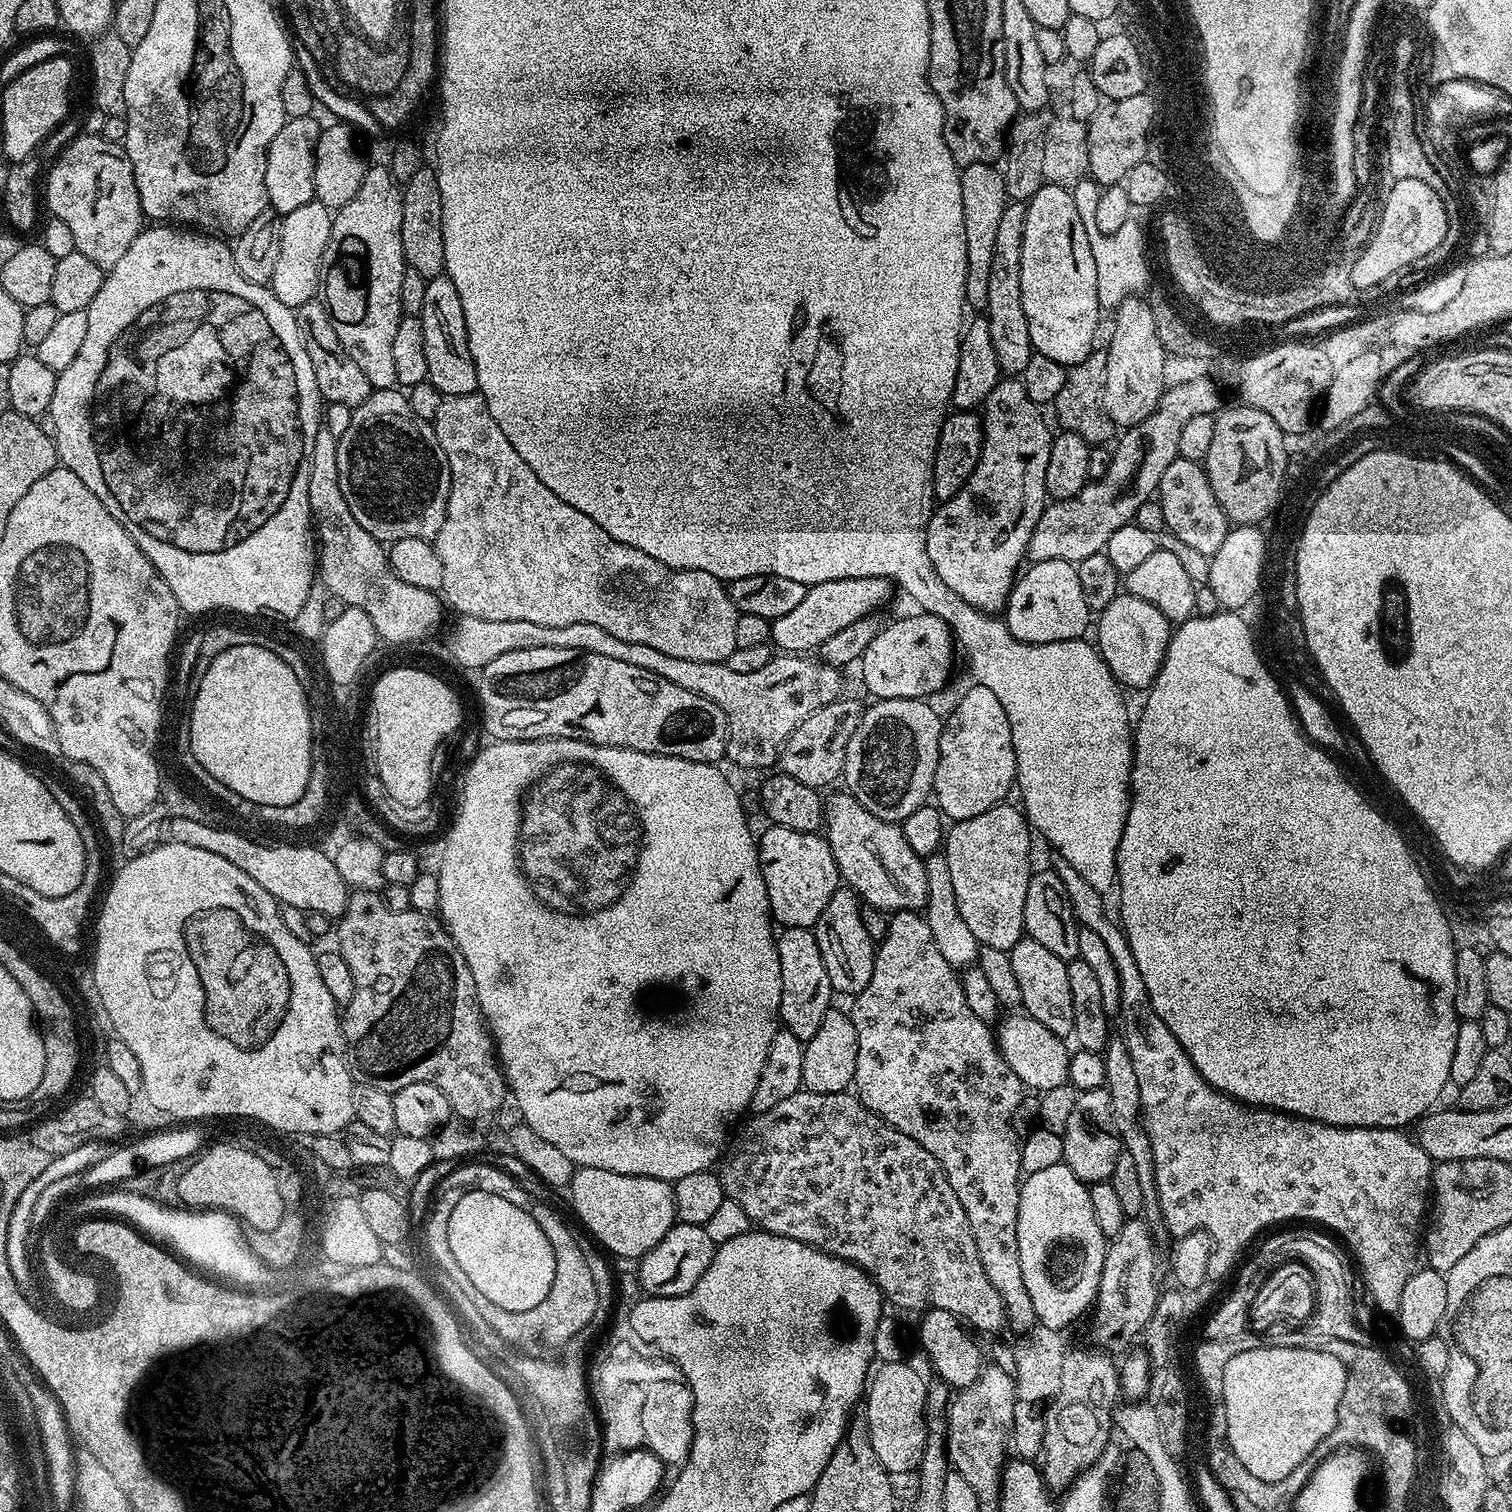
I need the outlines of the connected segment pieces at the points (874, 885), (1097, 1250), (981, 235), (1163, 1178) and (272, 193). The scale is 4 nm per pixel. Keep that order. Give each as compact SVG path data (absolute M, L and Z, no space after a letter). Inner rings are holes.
M839 791L830 793L823 801L822 832L834 854L841 881L867 907L869 904L885 914L920 912L926 902L926 870L922 857L910 850L903 827L870 814L851 792Z
M1068 1165L1049 1166L1039 1174L1024 1176L1018 1198L1018 1258L1022 1262L1022 1278L1030 1294L1030 1303L1041 1325L1068 1330L1084 1311L1095 1305L1100 1289L1106 1237L1098 1230L1098 1218L1090 1206L1088 1185L1083 1184Z
M972 163L961 169L962 218L966 233L966 286L965 305L976 312L986 310L987 287L990 284L991 263L994 260L995 235L999 219L1008 203L1006 182L999 167L993 164Z
M1053 855L1050 864L1051 871L1062 878L1062 886L1066 886L1066 894L1070 898L1070 906L1076 915L1077 924L1094 930L1094 934L1102 937L1104 943L1114 957L1114 966L1118 970L1118 986L1120 987L1120 1011L1118 1019L1124 1027L1123 1039L1130 1050L1130 1062L1134 1062L1134 1070L1138 1073L1138 1094L1142 1094L1142 1110L1140 1115L1144 1122L1144 1129L1150 1138L1150 1150L1154 1154L1154 1178L1156 1179L1156 1189L1158 1190L1158 1200L1160 1202L1160 1217L1162 1224L1168 1227L1168 1232L1172 1238L1179 1238L1191 1232L1208 1232L1212 1239L1212 1253L1210 1254L1210 1266L1208 1275L1214 1281L1220 1280L1236 1264L1236 1259L1240 1256L1240 1251L1259 1234L1263 1228L1268 1228L1271 1224L1280 1224L1283 1220L1313 1220L1316 1224L1325 1224L1328 1228L1340 1232L1340 1236L1352 1247L1352 1252L1356 1255L1356 1260L1360 1263L1360 1268L1364 1271L1364 1284L1368 1287L1370 1295L1376 1299L1376 1304L1382 1311L1394 1314L1398 1310L1398 1301L1402 1298L1402 1289L1406 1287L1406 1282L1415 1274L1418 1267L1418 1257L1422 1252L1422 1225L1426 1220L1426 1205L1430 1200L1430 1185L1432 1182L1433 1161L1428 1159L1419 1144L1411 1135L1394 1128L1341 1128L1339 1124L1324 1124L1320 1120L1305 1120L1303 1116L1293 1116L1286 1112L1278 1112L1270 1108L1262 1108L1250 1104L1241 1104L1239 1100L1234 1100L1227 1096L1225 1092L1218 1091L1190 1062L1186 1050L1170 1034L1170 1026L1158 1018L1154 1006L1150 1002L1150 994L1146 990L1146 982L1142 982L1142 973L1138 970L1138 962L1134 962L1134 954L1130 950L1130 942L1126 938L1123 927L1115 919L1108 917L1108 912L1104 909L1105 897L1094 886L1090 886L1070 862L1063 860L1061 856Z
M315 115L285 119L282 130L278 130L278 134L274 134L274 142L270 142L270 150L266 154L268 208L281 217L316 198L314 158L316 143L322 131L322 124L316 119Z

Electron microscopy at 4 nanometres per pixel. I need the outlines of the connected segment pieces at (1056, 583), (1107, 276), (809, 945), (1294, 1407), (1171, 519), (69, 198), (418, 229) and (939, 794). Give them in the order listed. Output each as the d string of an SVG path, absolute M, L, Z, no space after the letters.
M1037 560L1029 563L1012 585L1007 612L1006 623L1010 634L1031 644L1079 640L1090 628L1090 610L1082 594L1082 585L1078 583L1078 570L1071 560Z
M1128 217L1118 230L1107 233L1099 230L1094 218L1087 221L1086 236L1094 257L1098 298L1103 309L1114 310L1126 298L1139 295L1148 282L1150 274L1146 258L1146 238L1141 226L1135 220L1135 217Z
M784 928L776 936L778 966L782 974L779 1023L802 1042L814 1038L822 1018L833 1007L834 993L830 974L826 974L826 962L822 962L822 950L818 950L818 938L811 928Z
M1245 1347L1230 1362L1226 1362L1224 1375L1224 1404L1227 1446L1238 1454L1242 1466L1266 1482L1278 1482L1290 1474L1333 1430L1338 1418L1338 1406L1346 1386L1346 1370L1338 1358L1317 1350L1302 1348L1247 1348Z
M1174 458L1170 466L1166 466L1166 474L1160 479L1158 503L1165 515L1165 529L1176 535L1179 541L1209 558L1216 553L1218 546L1222 546L1230 521L1218 498L1214 498L1208 475L1197 461Z
M80 134L54 161L56 165L46 172L48 185L42 188L47 211L49 208L55 219L66 222L74 234L76 251L98 262L102 269L112 268L130 250L130 242L138 238L146 224L130 158L121 145L110 142L103 134Z
M422 166L403 185L404 201L402 202L402 250L404 263L411 271L422 274L430 281L436 276L445 275L444 259L446 250L442 246L442 194L438 190L438 178L435 167Z
M973 683L960 696L960 701L946 716L940 730L940 753L938 766L934 774L932 790L934 803L949 821L974 818L974 814L982 814L994 805L1009 799L1008 791L1013 791L1016 782L1016 755L1014 742L1010 734L1010 718L1006 718L1006 710L1002 710L1002 702L986 686Z

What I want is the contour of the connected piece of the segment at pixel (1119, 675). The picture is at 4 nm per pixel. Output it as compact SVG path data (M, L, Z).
M1121 594L1114 598L1114 602L1110 602L1110 606L1106 606L1103 612L1099 613L1097 620L1100 621L1097 624L1095 621L1094 624L1094 632L1096 628L1094 643L1099 648L1100 656L1106 662L1106 666L1110 666L1116 681L1125 689L1141 688L1141 690L1147 690L1151 688L1156 680L1156 675L1160 673L1168 643L1171 642L1174 631L1173 625L1166 618L1166 614L1162 614L1162 610L1158 610L1158 606L1146 602L1146 598Z

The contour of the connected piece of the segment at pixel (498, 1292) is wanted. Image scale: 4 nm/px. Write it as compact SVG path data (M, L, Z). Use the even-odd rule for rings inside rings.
M467 1191L449 1218L450 1250L474 1286L506 1311L531 1310L550 1292L554 1252L549 1239L524 1208L480 1191Z

